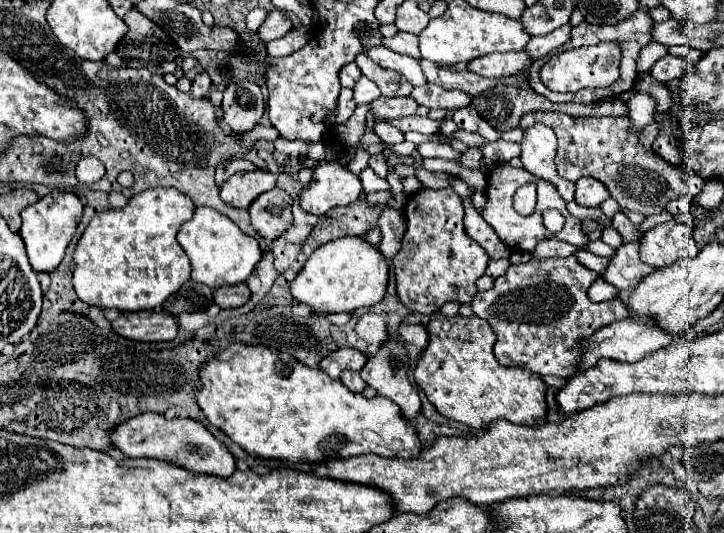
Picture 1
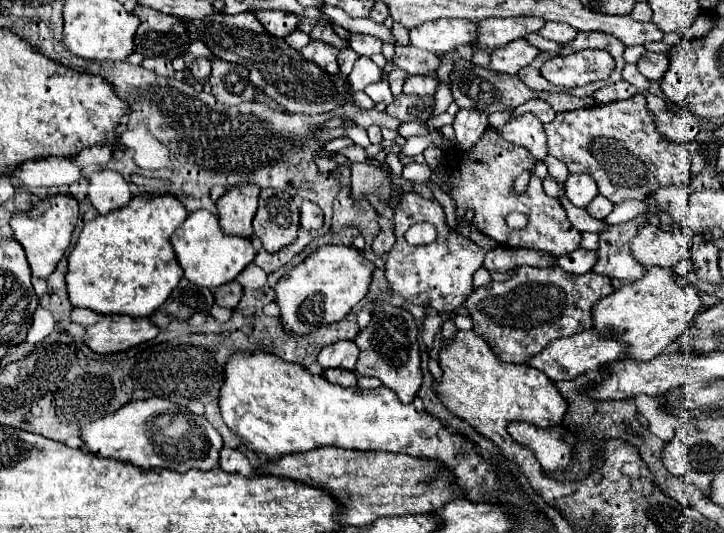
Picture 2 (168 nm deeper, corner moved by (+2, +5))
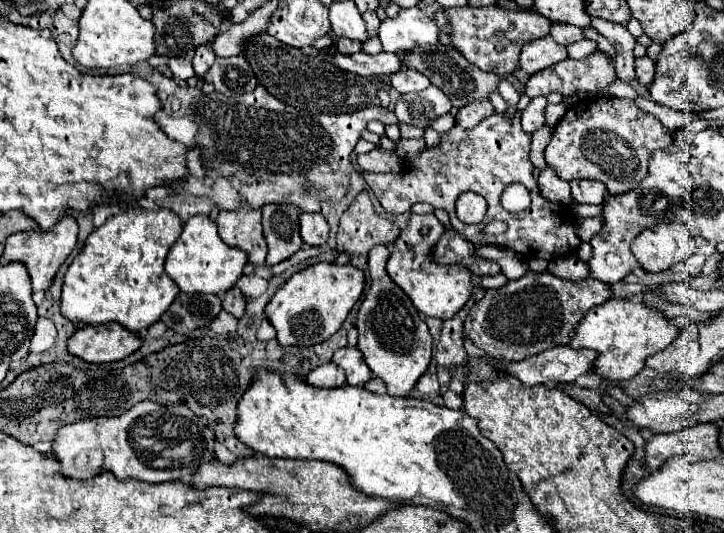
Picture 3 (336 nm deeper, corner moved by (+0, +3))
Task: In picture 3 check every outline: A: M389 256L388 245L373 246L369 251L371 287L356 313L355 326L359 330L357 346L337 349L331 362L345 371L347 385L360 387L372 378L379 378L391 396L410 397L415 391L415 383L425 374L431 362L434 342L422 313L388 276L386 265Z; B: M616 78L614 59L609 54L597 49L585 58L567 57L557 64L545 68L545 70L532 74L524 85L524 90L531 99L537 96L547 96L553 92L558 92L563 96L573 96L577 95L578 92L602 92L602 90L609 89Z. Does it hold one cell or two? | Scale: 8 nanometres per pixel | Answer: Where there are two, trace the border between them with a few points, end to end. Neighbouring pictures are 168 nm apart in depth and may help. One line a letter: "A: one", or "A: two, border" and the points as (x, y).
A: two, border (356, 346), (362, 354), (364, 363), (374, 377)
B: one

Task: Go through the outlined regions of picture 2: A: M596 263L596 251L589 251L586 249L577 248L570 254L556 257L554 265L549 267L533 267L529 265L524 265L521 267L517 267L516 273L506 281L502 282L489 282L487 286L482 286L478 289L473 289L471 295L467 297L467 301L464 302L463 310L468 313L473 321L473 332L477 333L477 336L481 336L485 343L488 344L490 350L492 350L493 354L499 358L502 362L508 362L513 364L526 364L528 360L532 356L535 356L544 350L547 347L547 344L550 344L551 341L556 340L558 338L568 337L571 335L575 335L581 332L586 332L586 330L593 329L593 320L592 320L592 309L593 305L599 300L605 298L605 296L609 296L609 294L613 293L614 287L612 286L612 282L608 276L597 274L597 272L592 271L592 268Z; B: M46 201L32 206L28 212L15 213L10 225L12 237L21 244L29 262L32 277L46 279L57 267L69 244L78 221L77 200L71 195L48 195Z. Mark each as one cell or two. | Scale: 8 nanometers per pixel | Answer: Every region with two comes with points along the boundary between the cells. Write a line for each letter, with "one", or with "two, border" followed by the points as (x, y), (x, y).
A: two, border (554, 266), (561, 268), (569, 274), (576, 275), (591, 271)
B: one

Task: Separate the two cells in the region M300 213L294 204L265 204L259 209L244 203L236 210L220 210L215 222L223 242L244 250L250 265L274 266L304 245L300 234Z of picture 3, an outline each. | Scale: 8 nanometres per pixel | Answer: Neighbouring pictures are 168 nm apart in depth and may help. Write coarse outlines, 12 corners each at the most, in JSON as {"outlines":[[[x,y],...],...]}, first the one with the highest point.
{"outlines":[[[244,203],[220,210],[225,244],[244,250],[250,265],[266,265],[262,210]],[[265,204],[262,232],[266,265],[274,266],[304,245],[300,209]]]}

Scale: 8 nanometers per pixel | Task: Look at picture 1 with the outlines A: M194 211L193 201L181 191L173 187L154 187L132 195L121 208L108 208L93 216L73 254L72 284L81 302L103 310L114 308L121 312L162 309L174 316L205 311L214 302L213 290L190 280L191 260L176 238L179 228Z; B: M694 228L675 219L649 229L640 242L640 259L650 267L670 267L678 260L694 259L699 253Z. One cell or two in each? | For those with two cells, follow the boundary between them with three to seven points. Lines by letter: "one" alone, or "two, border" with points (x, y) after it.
A: two, border (189, 280), (186, 280), (173, 292), (162, 303), (161, 308)
B: one

